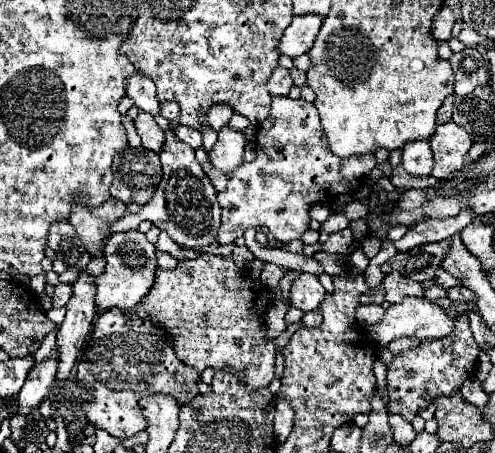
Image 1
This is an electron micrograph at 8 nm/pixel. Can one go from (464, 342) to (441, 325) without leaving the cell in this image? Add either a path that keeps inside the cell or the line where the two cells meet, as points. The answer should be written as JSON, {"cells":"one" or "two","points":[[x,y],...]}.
{"cells":"two","points":[[421,342],[428,339],[441,339],[451,335],[452,329],[455,327],[455,319],[452,319],[444,309]]}

